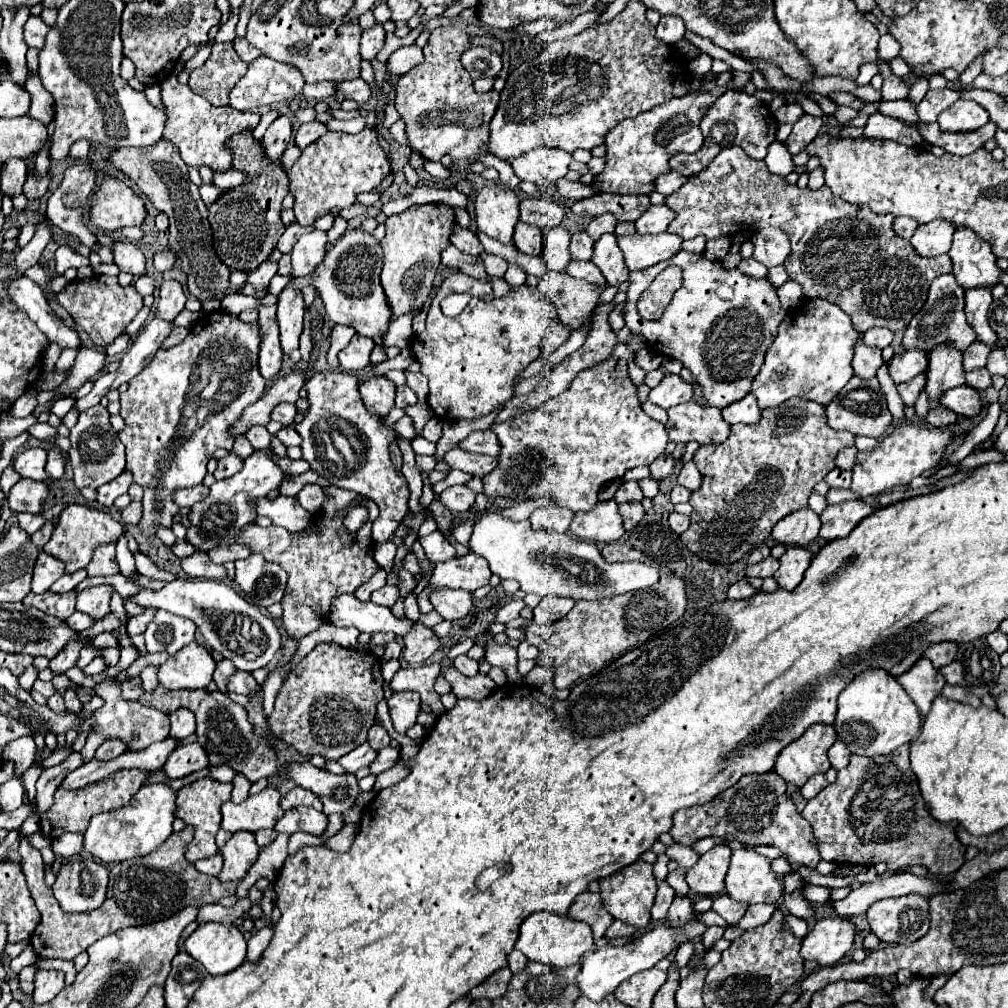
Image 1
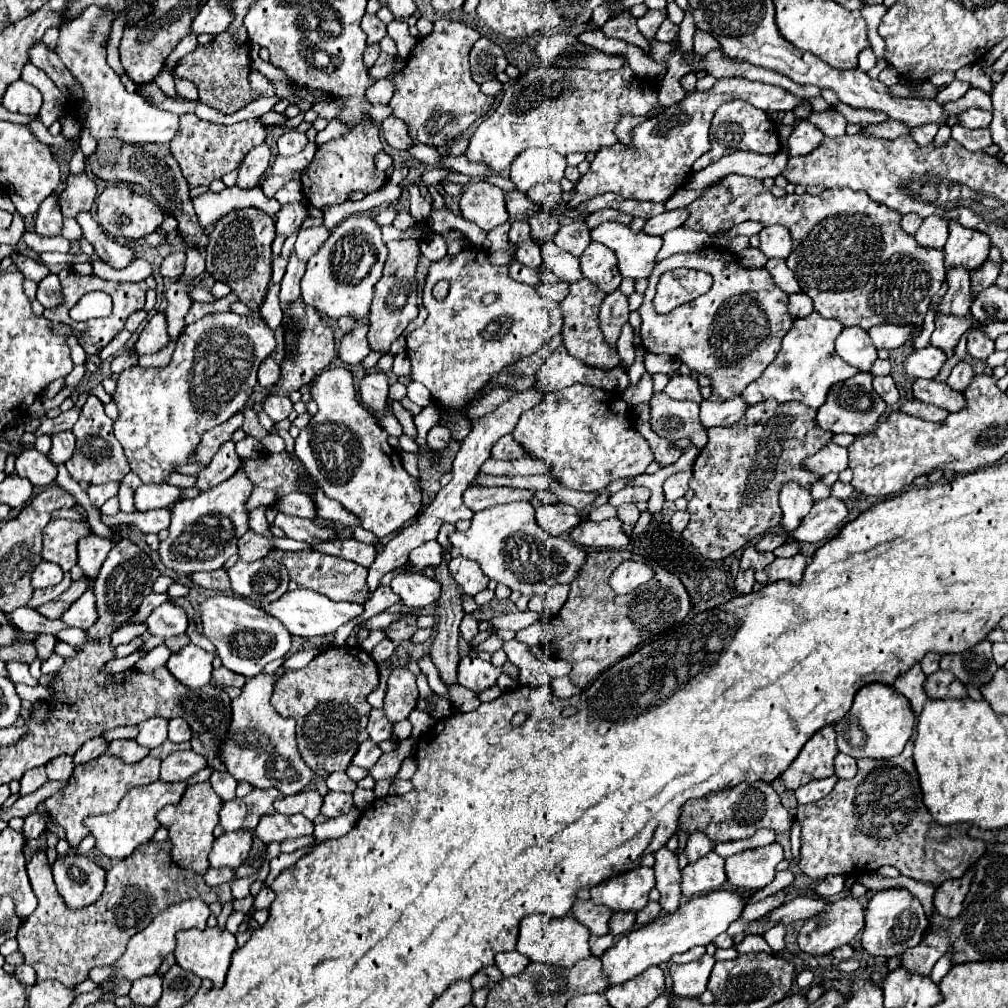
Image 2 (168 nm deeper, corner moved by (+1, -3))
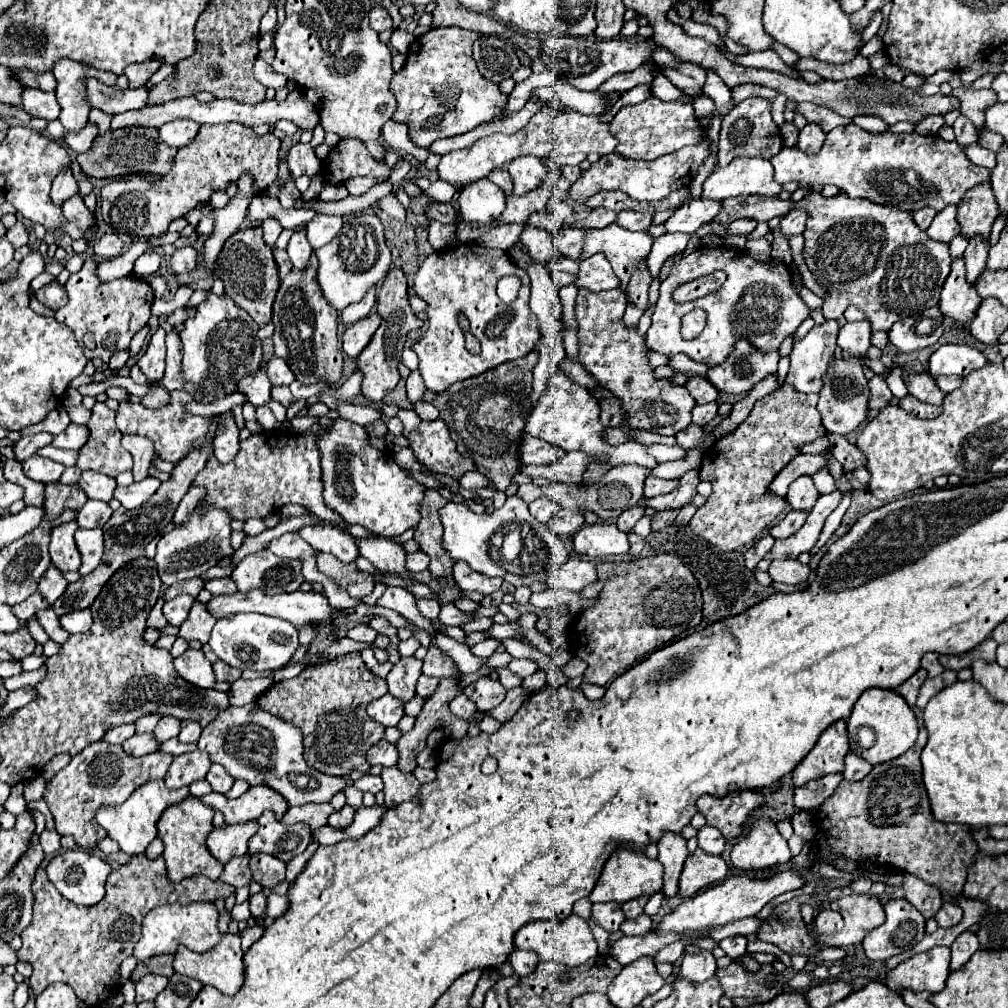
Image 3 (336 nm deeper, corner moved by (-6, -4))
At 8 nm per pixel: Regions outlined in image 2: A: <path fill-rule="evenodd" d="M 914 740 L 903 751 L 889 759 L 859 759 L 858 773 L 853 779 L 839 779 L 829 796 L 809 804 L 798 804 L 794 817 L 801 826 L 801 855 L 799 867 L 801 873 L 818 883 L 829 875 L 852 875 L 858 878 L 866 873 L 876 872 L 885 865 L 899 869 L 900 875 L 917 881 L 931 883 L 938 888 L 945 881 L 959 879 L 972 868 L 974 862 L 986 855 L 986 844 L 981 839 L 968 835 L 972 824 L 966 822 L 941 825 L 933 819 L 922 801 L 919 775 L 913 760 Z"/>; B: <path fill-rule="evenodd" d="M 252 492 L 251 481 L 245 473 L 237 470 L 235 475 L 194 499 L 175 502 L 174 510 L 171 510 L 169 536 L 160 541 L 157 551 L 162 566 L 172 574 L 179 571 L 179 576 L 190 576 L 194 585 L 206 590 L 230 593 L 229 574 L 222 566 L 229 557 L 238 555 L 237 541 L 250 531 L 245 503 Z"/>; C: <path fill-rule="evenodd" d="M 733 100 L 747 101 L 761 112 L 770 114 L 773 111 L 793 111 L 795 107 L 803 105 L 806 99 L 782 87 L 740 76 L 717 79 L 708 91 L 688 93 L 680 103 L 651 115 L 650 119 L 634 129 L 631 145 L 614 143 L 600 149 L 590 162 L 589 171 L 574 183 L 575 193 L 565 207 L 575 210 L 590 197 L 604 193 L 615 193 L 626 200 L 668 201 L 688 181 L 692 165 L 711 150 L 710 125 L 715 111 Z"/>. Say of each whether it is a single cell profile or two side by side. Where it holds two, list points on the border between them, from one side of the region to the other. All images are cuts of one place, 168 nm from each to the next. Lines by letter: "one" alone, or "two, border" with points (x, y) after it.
A: one
B: two, border (221, 568), (196, 571), (189, 575)
C: one

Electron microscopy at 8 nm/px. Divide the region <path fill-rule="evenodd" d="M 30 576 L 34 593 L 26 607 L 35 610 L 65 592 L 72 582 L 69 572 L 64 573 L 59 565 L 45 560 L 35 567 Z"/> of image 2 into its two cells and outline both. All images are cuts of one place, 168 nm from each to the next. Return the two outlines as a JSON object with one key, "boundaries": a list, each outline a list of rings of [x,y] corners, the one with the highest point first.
{"boundaries":[[[[42,560],[30,576],[33,588],[41,589],[59,584],[64,579],[64,571],[59,565]]],[[[67,572],[64,573],[64,579],[59,584],[47,588],[34,589],[33,596],[27,602],[26,607],[35,610],[42,608],[45,603],[57,598],[62,592],[65,592],[70,587],[71,582],[69,572]]]]}

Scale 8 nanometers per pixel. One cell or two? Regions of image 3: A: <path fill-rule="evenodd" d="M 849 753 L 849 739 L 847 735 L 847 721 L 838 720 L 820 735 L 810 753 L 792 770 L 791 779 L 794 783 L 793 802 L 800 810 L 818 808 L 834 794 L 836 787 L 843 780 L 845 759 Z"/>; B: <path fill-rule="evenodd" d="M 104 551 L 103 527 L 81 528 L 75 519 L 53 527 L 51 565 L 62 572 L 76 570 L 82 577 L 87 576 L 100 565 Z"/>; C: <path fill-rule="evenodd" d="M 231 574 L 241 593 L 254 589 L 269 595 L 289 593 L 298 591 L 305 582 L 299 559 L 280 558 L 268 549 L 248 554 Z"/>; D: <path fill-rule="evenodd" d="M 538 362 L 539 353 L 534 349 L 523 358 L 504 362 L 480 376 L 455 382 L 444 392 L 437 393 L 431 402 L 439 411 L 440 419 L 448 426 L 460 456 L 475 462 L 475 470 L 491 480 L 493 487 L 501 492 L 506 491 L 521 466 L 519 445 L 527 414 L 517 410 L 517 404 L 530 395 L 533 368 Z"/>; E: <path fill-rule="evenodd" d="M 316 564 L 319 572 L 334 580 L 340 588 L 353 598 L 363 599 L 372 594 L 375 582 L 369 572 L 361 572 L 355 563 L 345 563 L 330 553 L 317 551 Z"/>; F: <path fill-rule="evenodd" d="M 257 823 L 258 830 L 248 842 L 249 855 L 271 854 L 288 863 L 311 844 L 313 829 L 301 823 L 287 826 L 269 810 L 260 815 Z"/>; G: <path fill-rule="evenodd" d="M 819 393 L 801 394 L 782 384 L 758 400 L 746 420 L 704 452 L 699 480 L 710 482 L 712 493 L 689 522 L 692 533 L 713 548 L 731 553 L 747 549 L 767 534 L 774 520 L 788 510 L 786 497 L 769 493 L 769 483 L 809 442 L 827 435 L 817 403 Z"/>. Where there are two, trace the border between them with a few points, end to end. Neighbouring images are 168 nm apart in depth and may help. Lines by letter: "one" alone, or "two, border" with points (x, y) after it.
A: two, border (842, 773), (828, 773), (795, 787)
B: two, border (78, 526), (74, 534), (74, 542), (80, 556), (79, 570)
C: one
D: one
E: one
F: one
G: one

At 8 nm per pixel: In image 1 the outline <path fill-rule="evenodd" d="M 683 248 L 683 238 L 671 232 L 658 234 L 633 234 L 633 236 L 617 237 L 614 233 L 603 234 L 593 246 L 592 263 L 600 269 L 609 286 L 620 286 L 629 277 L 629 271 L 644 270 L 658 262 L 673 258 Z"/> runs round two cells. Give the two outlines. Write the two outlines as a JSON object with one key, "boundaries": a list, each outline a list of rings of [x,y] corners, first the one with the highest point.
{"boundaries":[[[[667,231],[617,237],[617,242],[629,271],[650,268],[658,262],[673,258],[683,248],[683,238]]],[[[614,233],[603,234],[593,246],[592,263],[600,269],[609,286],[620,286],[629,277],[622,250]]]]}

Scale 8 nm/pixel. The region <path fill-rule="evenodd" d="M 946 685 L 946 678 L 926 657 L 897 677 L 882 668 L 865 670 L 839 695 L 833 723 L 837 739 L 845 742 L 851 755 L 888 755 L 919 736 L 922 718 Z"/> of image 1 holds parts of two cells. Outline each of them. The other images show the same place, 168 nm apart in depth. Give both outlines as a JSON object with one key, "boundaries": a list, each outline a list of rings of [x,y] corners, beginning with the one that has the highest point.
{"boundaries":[[[[920,657],[908,672],[897,676],[897,679],[918,707],[922,718],[926,717],[932,702],[941,696],[944,686],[947,685],[946,678],[926,657]]],[[[882,668],[865,670],[840,693],[833,728],[851,755],[888,755],[919,736],[923,719],[897,677]]]]}

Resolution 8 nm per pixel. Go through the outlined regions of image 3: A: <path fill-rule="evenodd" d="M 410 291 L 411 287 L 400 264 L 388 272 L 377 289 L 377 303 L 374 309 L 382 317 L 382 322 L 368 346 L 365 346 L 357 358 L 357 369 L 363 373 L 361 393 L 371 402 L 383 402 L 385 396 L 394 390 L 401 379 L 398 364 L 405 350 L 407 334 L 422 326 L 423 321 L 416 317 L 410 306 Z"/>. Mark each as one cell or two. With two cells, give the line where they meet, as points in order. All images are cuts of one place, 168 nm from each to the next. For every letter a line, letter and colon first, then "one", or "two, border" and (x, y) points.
A: one

